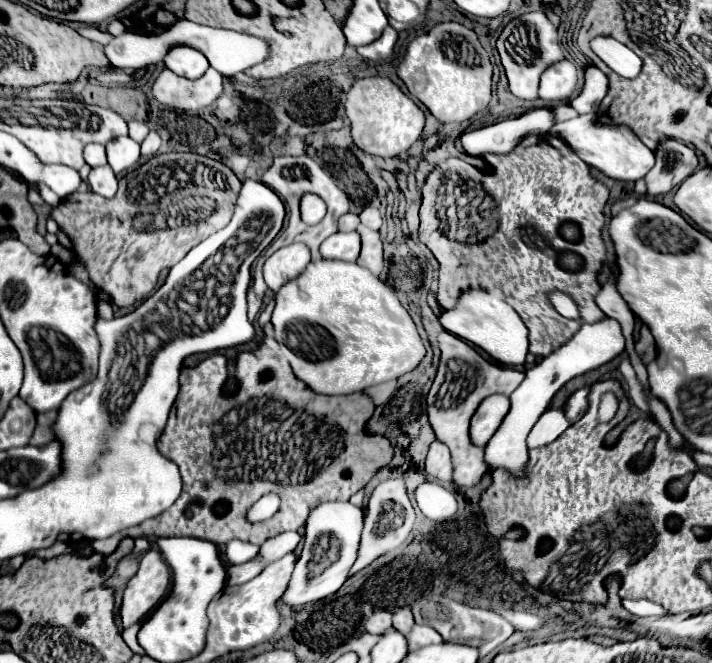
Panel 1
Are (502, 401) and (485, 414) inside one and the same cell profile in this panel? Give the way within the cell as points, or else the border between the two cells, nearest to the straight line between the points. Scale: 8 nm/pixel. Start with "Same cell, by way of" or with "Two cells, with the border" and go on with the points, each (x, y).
Same cell, by way of (493, 409)

